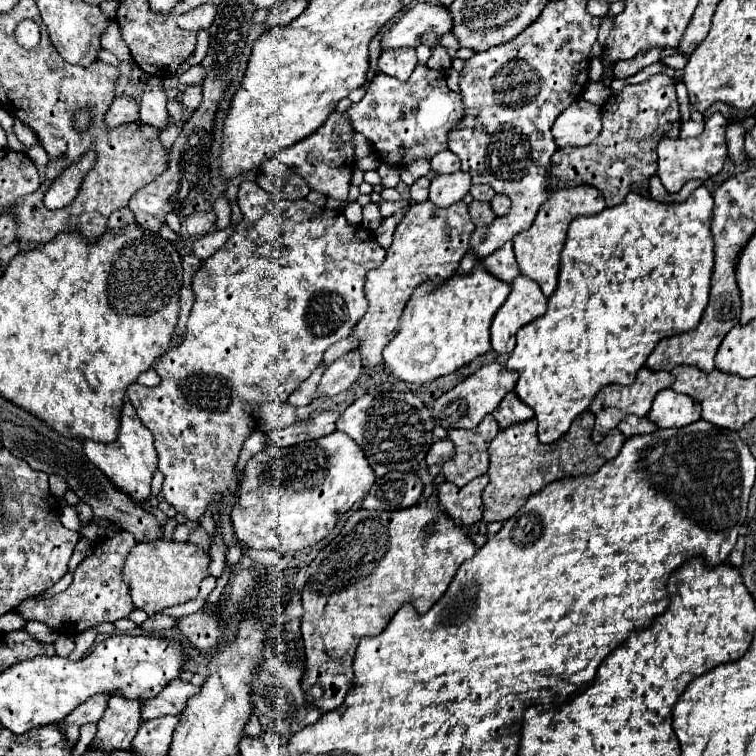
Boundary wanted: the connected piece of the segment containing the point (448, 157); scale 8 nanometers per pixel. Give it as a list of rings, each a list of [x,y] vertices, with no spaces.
[[[445,149],[431,157],[431,167],[435,173],[453,173],[453,171],[459,171],[459,159],[455,153]]]

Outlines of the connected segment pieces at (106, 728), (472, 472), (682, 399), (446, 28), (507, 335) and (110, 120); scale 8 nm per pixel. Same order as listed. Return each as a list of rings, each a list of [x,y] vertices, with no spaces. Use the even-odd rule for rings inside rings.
[[[113,693],[105,715],[99,719],[99,731],[91,745],[101,749],[103,755],[109,755],[115,749],[129,749],[139,725],[141,701],[131,701],[121,693]]]
[[[487,415],[475,431],[461,431],[461,429],[449,431],[447,437],[455,443],[457,455],[455,459],[451,459],[441,467],[447,481],[455,483],[457,487],[463,487],[471,479],[485,475],[489,469],[487,447],[497,433],[499,425],[493,419],[493,415]]]
[[[665,389],[653,401],[647,419],[659,429],[685,427],[701,419],[701,405],[687,395],[675,393],[673,389]]]
[[[417,3],[381,37],[381,49],[399,47],[435,47],[441,35],[451,33],[451,15],[441,5]]]
[[[519,275],[513,283],[511,283],[511,295],[507,297],[507,301],[503,303],[503,307],[497,311],[493,325],[491,325],[491,345],[497,353],[511,353],[515,347],[515,333],[517,329],[521,329],[523,325],[531,323],[533,319],[541,317],[547,311],[547,297],[539,291],[537,283],[531,281],[525,275]]]
[[[119,95],[109,113],[107,113],[107,127],[117,127],[117,125],[123,125],[123,123],[131,123],[131,121],[139,121],[139,105],[135,103],[133,97],[127,97],[127,95]]]

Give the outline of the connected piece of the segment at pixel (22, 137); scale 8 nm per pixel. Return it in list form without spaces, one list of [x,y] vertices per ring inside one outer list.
[[[19,119],[15,121],[15,135],[17,135],[17,139],[21,141],[21,143],[25,143],[25,147],[33,147],[35,143],[37,143],[37,137],[33,135],[33,131],[31,131],[31,127],[29,125],[25,125],[25,123],[21,123]]]

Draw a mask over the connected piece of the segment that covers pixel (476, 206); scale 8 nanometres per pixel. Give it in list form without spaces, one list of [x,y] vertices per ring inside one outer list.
[[[473,201],[469,205],[469,215],[471,215],[471,221],[477,227],[479,225],[489,225],[495,219],[495,215],[493,215],[493,211],[491,211],[491,207],[489,207],[487,201]]]

